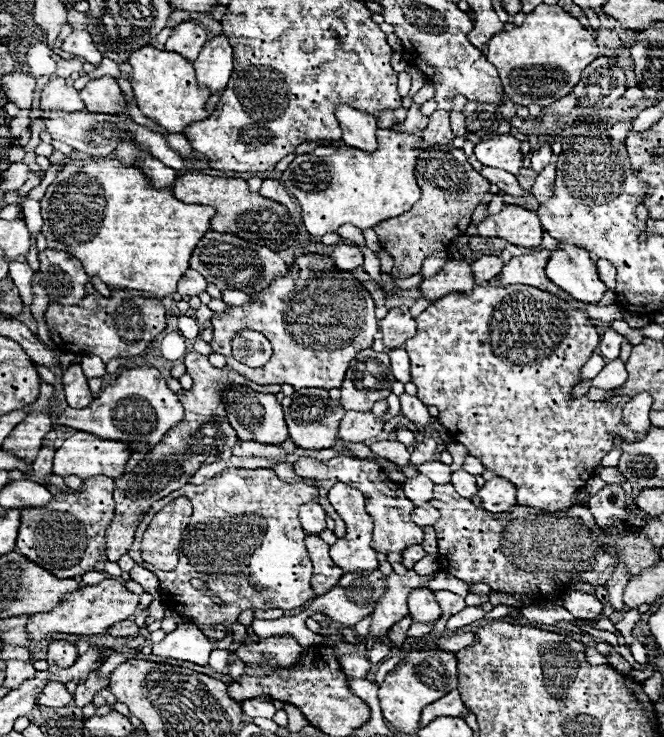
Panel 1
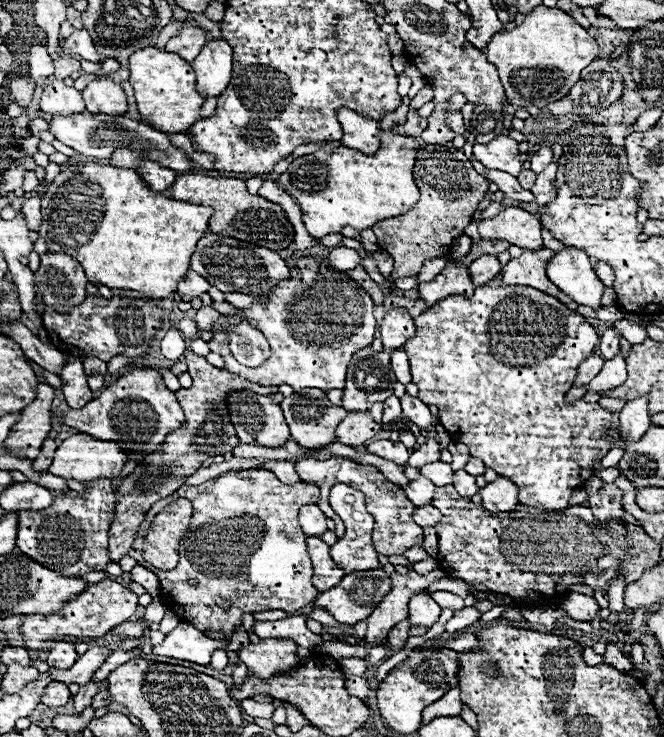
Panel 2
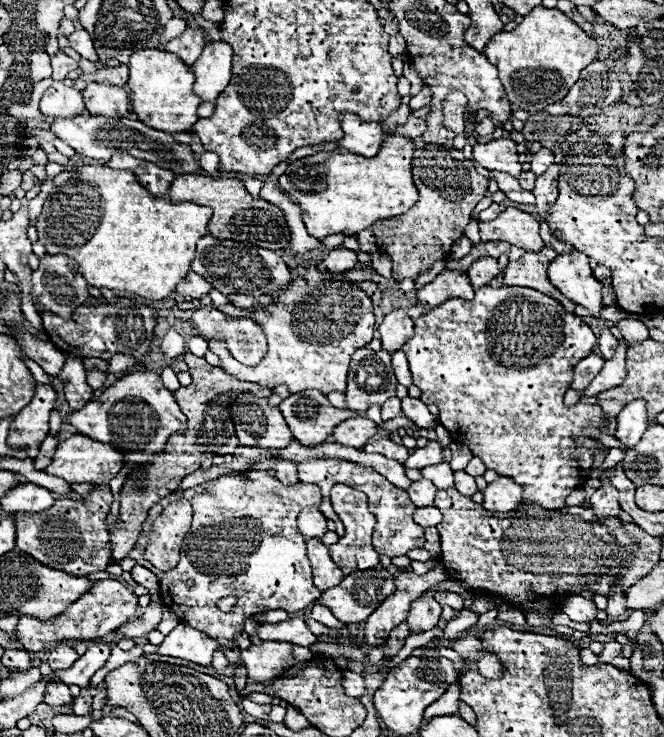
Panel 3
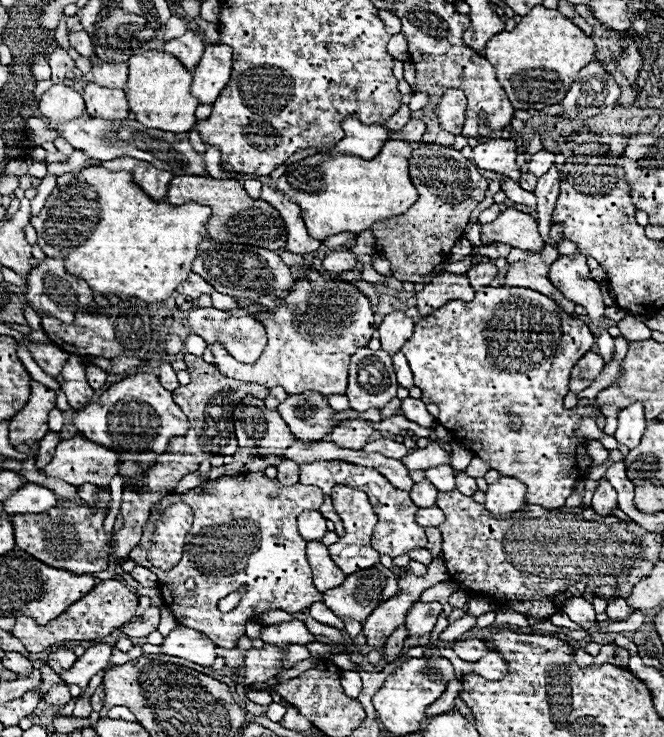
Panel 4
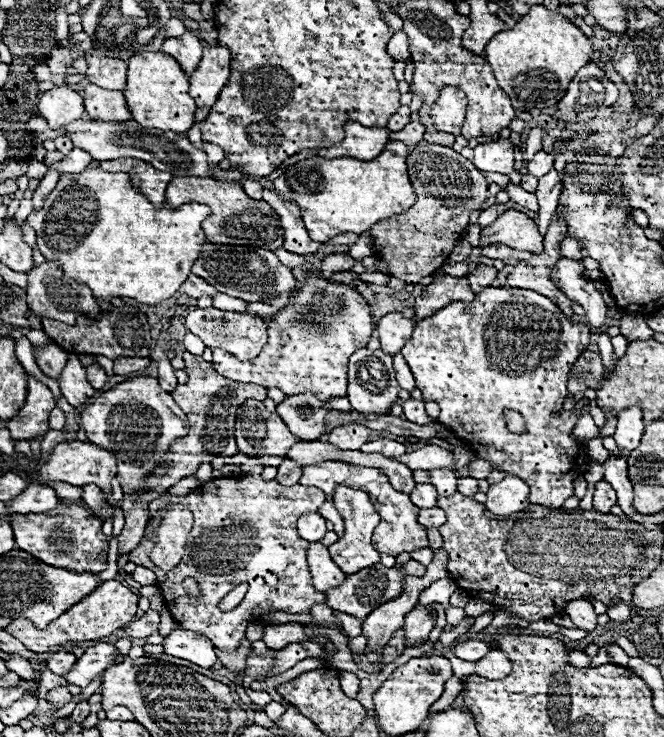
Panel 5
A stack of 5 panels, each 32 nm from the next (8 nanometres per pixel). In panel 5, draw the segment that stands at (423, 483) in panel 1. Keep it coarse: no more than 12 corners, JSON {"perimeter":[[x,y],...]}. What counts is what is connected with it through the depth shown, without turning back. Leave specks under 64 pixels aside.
{"perimeter":[[416,484],[410,498],[418,508],[434,508],[432,484]]}

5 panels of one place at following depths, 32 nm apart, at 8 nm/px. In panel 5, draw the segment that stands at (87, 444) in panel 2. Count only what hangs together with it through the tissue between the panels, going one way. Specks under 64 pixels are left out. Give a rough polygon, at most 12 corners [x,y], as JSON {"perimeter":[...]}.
{"perimeter":[[80,440],[36,466],[38,484],[96,484],[112,504],[116,458]]}

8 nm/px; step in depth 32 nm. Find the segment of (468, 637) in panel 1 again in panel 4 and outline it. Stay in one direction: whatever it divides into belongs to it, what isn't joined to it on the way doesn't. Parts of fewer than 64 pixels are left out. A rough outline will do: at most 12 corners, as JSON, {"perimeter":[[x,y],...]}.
{"perimeter":[[478,638],[458,640],[452,650],[462,660],[476,662],[488,652]]}

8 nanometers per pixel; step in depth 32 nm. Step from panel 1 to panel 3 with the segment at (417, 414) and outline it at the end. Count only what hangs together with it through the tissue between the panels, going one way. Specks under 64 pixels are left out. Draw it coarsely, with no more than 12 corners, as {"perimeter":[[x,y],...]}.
{"perimeter":[[402,398],[402,414],[420,428],[434,428],[436,418],[418,398]]}

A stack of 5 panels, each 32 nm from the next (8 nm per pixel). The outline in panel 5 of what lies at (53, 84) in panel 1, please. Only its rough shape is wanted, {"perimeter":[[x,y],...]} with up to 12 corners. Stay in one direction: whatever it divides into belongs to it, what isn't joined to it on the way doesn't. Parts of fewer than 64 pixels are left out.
{"perimeter":[[66,86],[42,94],[38,102],[50,128],[84,116],[82,96]]}

